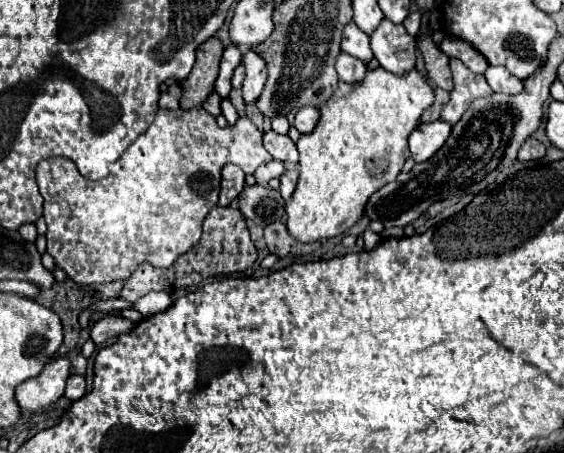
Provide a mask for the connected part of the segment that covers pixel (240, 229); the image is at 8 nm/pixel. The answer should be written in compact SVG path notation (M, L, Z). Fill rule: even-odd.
M215 205L203 223L203 237L197 243L197 247L193 247L191 251L181 255L181 259L177 259L177 263L173 267L169 267L167 271L153 267L149 263L143 263L141 267L137 267L137 271L131 275L131 279L125 283L121 297L127 301L137 301L143 295L147 295L149 291L173 293L173 291L181 291L181 289L191 289L211 277L229 277L233 273L241 273L245 269L253 267L255 259L257 259L257 249L255 249L253 241L249 239L249 229L247 229L247 223L245 223L245 217L241 215L241 211L233 209L231 205L227 205L227 207Z

